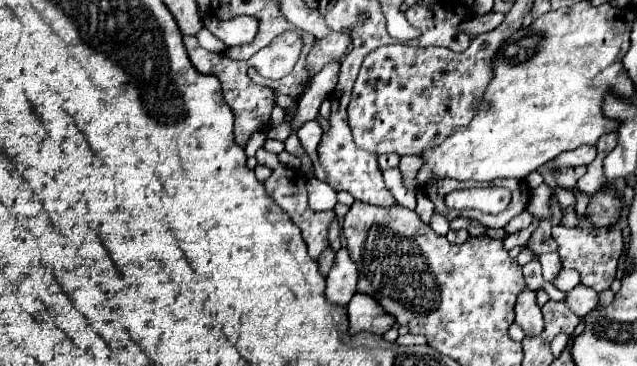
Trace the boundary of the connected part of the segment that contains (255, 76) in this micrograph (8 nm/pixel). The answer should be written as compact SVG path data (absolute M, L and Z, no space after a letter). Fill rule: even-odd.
M303 35L303 53L295 65L295 79L281 79L281 81L271 81L271 79L261 79L261 75L255 71L255 69L249 69L249 77L259 83L259 85L267 85L271 89L277 89L279 93L285 93L285 95L291 95L291 97L301 97L301 93L305 91L307 83L309 83L309 75L307 75L307 53L311 51L311 45L313 45L315 37L307 37Z

